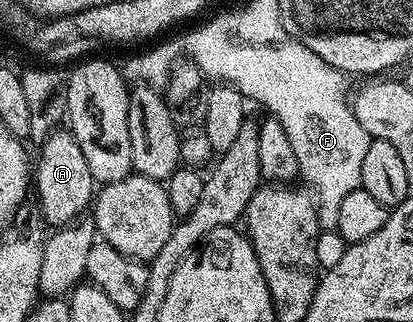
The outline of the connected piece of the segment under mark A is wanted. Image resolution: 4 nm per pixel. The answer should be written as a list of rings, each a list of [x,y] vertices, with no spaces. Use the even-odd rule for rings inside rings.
[[[68,130],[53,132],[39,145],[38,156],[35,156],[35,196],[41,202],[41,216],[49,226],[64,226],[73,223],[82,215],[81,212],[90,207],[95,199],[95,181],[91,170],[87,170],[87,162],[83,159],[83,150],[79,150],[79,142],[75,142],[73,133]]]

